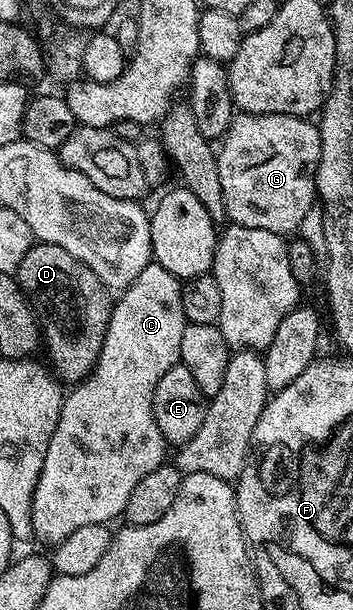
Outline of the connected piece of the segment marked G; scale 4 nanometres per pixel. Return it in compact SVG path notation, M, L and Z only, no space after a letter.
M245 113L235 114L234 120L230 123L230 128L220 140L216 156L218 158L220 184L223 190L223 201L226 206L226 219L233 226L247 227L248 229L268 229L268 233L289 236L289 231L294 231L306 219L306 214L310 211L310 206L315 206L316 192L316 173L318 172L318 162L320 161L320 133L317 126L309 118L301 115L247 115Z

